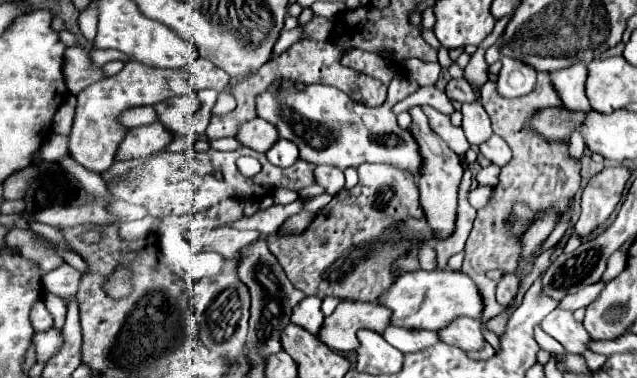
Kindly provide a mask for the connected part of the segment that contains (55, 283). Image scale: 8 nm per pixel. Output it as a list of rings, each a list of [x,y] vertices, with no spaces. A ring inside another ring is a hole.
[[[63,264],[61,268],[43,276],[43,286],[45,286],[45,292],[51,292],[61,300],[69,300],[77,294],[79,280],[81,280],[81,274],[73,266]]]

